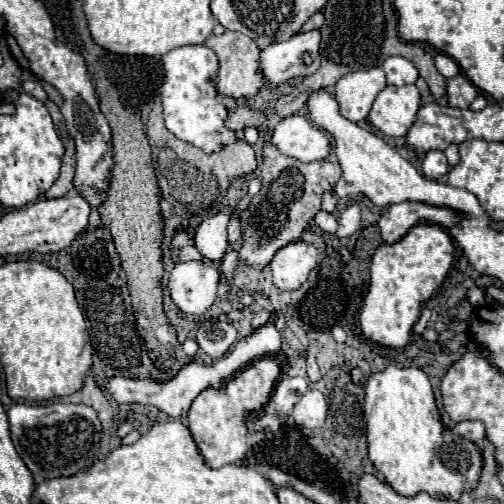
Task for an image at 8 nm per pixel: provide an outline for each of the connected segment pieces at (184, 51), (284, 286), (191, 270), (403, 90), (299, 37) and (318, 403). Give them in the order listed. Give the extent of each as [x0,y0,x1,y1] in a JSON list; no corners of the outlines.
[[161,44,237,152],[271,242,317,292],[169,262,219,316],[369,84,421,136],[261,30,319,86],[293,390,327,428]]

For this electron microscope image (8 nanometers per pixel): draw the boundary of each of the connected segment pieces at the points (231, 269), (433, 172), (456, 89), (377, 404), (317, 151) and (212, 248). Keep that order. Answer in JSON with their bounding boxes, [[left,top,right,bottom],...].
[[223,242,241,276],[421,150,449,180],[447,74,479,108],[365,366,485,500],[269,114,329,162],[195,212,229,260]]

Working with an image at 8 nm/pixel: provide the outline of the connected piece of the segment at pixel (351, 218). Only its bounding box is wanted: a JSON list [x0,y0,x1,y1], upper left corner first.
[335,204,363,238]

